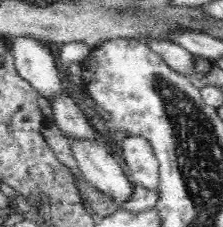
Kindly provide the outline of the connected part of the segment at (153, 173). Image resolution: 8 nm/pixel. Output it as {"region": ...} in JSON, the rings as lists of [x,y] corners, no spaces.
{"region":[[[127,136],[121,145],[121,159],[131,171],[133,182],[149,190],[160,185],[159,164],[151,144],[141,136]]]}

